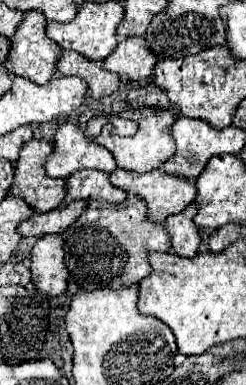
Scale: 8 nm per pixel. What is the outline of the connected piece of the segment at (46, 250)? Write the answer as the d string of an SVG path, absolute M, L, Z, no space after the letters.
M43 236L31 250L31 282L37 290L49 296L59 296L67 290L67 268L63 262L63 238Z

